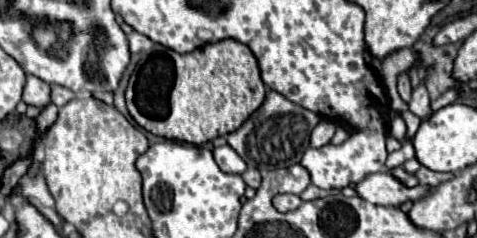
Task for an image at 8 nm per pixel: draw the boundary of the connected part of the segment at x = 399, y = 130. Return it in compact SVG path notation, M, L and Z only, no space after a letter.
M395 118L393 122L389 122L387 132L389 132L393 138L397 138L401 144L407 140L407 138L405 138L405 136L407 136L407 126L405 126L403 118Z

